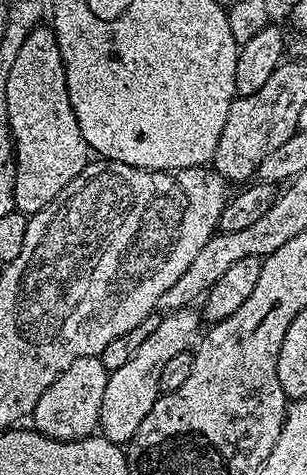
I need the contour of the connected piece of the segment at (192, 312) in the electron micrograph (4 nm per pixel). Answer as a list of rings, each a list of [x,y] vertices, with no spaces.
[[[197,309],[171,310],[165,317],[159,321],[156,332],[152,332],[152,336],[148,336],[148,340],[144,340],[144,344],[140,344],[140,348],[136,348],[136,352],[132,352],[132,360],[127,360],[122,367],[109,371],[110,379],[104,388],[104,400],[100,404],[100,420],[98,421],[101,437],[106,438],[109,442],[128,444],[132,440],[132,436],[136,436],[136,428],[140,428],[144,416],[148,416],[148,412],[152,412],[152,404],[156,404],[158,399],[160,372],[164,372],[164,364],[168,364],[168,360],[172,360],[172,356],[180,356],[180,352],[187,350],[191,345],[190,337],[194,333],[196,333],[195,335],[199,333],[198,318],[200,322],[200,314]]]

